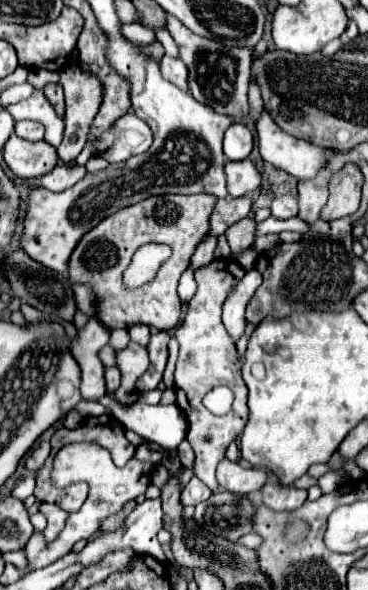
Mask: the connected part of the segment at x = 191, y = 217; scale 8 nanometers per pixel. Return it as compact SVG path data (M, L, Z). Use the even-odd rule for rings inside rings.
M154 195L148 197L136 205L124 207L112 215L108 215L106 219L102 219L100 225L96 225L92 231L88 231L80 243L76 245L76 249L72 251L70 257L70 265L68 265L68 281L74 283L86 283L92 287L94 295L96 295L96 309L98 309L98 317L100 321L108 327L108 329L116 329L116 327L124 327L128 329L130 325L136 323L144 323L148 327L156 327L160 331L168 331L174 329L178 325L180 319L180 297L178 297L178 281L182 271L190 265L190 257L196 249L196 245L202 241L202 237L208 233L208 217L214 209L216 197L214 195ZM144 243L166 243L172 249L170 259L160 267L160 271L156 273L154 281L150 281L148 285L142 285L140 289L128 291L122 285L122 273L128 267L134 251L144 245Z

